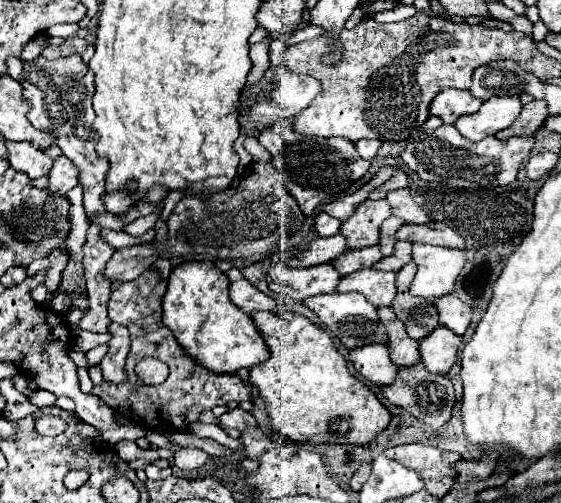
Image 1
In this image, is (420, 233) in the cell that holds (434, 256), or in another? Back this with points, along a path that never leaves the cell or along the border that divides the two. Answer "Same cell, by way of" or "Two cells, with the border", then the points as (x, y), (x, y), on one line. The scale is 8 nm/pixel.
Two cells, with the border (412, 244), (429, 244), (436, 245), (439, 247), (448, 247), (465, 250)

